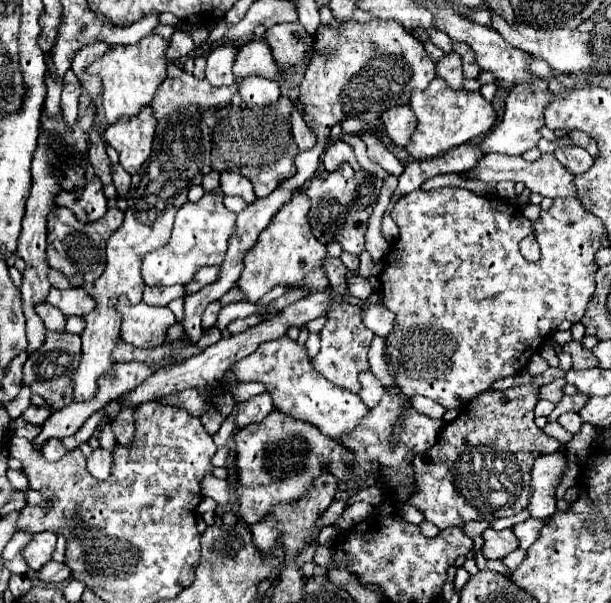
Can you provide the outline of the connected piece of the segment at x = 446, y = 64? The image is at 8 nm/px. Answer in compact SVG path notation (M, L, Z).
M453 51L449 55L445 55L437 67L435 67L437 75L443 77L447 81L447 85L451 89L461 89L463 83L465 83L465 75L463 75L463 69L461 69L461 57Z

